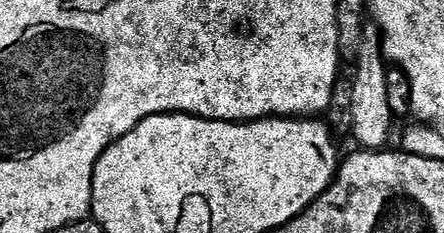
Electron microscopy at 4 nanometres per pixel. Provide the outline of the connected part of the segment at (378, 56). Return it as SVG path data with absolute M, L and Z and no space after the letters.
M369 24L366 25L365 31L362 36L362 43L359 44L357 59L355 61L355 68L357 71L354 72L353 78L351 77L351 85L349 87L349 99L351 100L351 124L353 125L353 133L351 135L352 141L357 141L356 145L363 150L383 150L390 145L389 142L389 133L393 130L393 123L395 123L395 117L392 114L391 107L387 102L387 74L390 67L387 65L387 59L385 53L381 51L381 32L377 29L376 25Z

